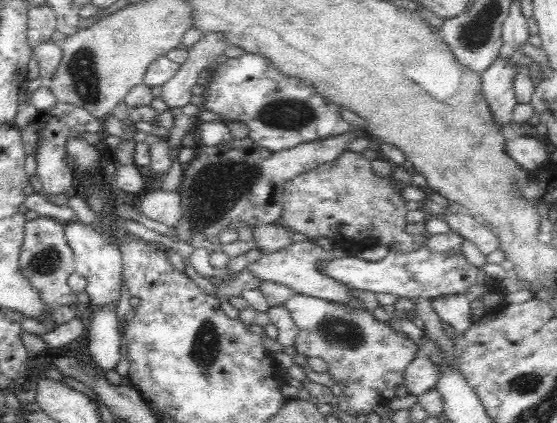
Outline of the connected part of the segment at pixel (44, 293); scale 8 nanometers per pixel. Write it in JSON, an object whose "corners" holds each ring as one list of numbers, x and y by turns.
{"corners":[[38,216,25,223,24,235,18,256,19,272,40,294,46,312,79,303,78,294,69,286,68,279,75,272,73,251,64,237,63,222,48,216]]}

